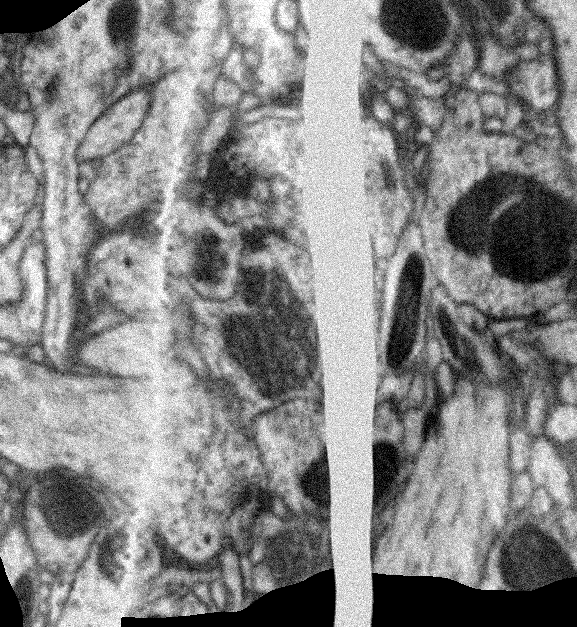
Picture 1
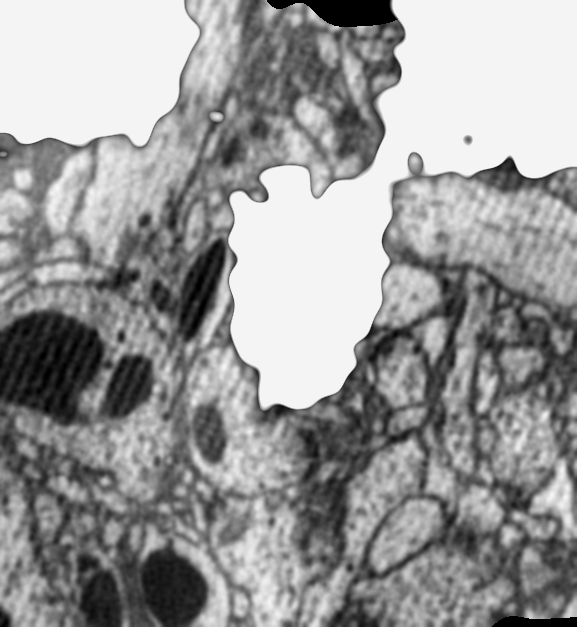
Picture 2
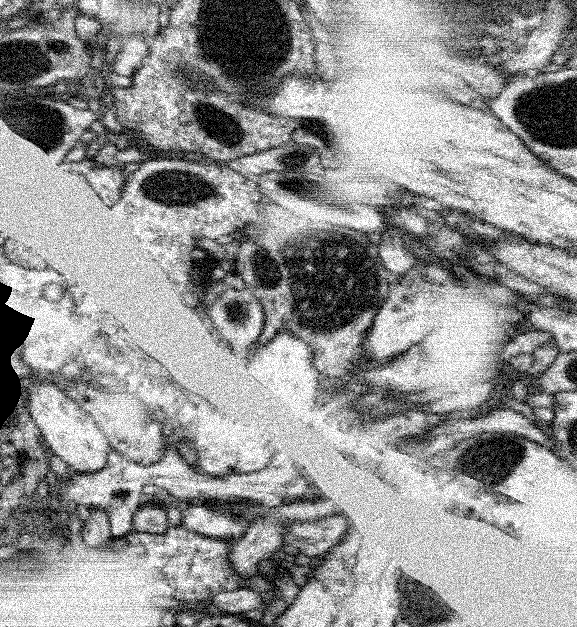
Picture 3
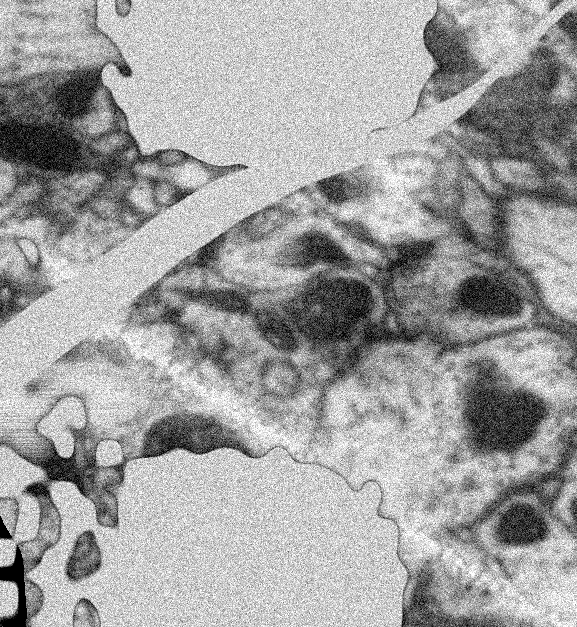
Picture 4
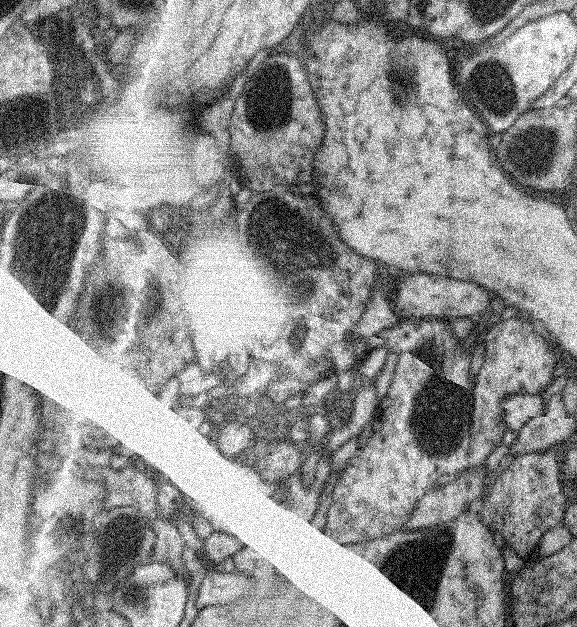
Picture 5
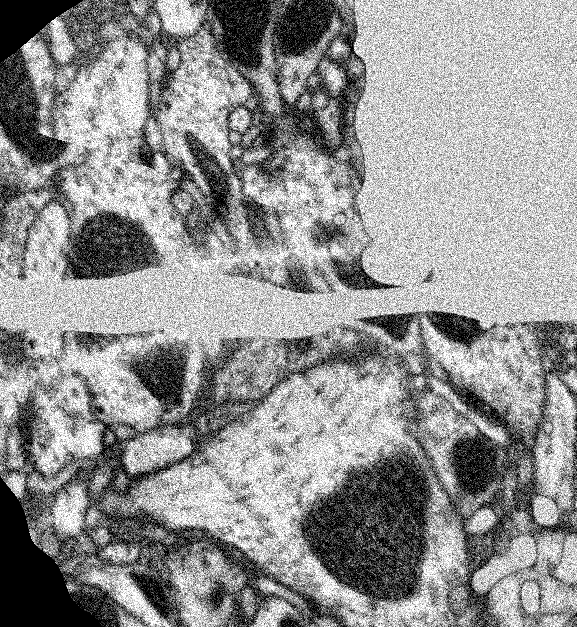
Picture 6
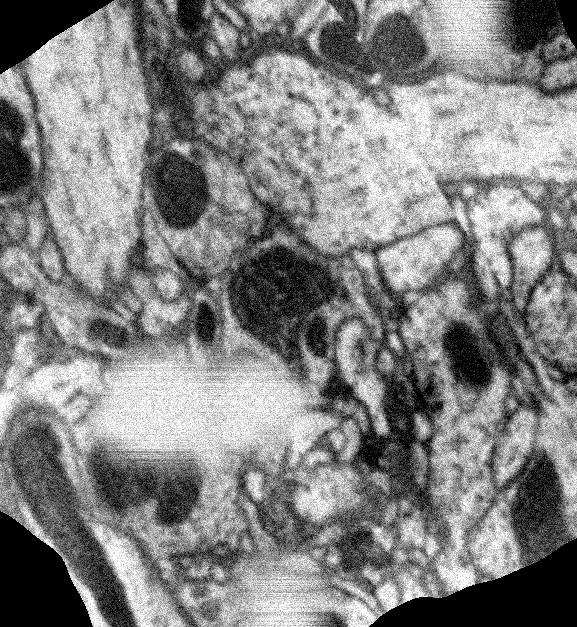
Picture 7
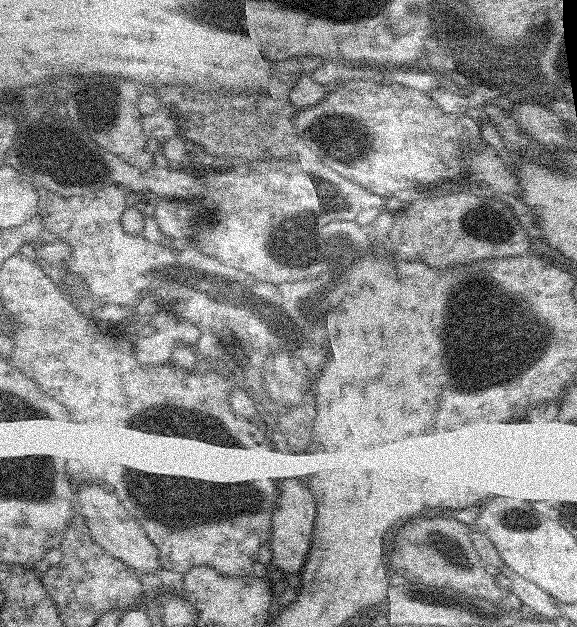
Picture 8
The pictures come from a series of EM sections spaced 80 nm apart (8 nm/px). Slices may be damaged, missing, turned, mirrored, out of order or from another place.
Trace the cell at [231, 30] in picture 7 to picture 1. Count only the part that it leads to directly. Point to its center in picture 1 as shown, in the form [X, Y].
[232, 574]

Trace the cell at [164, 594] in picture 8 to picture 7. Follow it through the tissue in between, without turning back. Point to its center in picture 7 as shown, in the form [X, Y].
[531, 251]

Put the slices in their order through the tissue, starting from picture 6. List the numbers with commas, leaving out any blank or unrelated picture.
6, 8, 4, 5, 7, 1, 2, 3

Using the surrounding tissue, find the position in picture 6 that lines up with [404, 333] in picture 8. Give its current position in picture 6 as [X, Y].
[336, 459]

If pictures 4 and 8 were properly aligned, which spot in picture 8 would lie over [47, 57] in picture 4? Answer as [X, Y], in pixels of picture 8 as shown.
[64, 53]

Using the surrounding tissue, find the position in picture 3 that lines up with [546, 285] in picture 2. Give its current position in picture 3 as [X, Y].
[307, 605]

